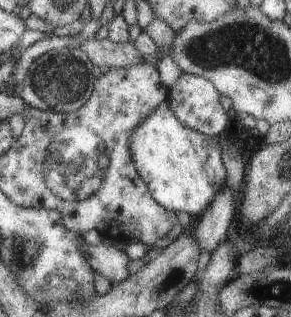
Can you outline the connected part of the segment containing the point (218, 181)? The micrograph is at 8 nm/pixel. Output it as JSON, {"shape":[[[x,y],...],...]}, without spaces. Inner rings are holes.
{"shape":[[[167,100],[140,125],[136,125],[130,139],[132,161],[140,177],[164,209],[184,211],[193,219],[204,213],[204,209],[224,187],[224,167],[220,151],[214,139],[183,125],[175,117]]]}

